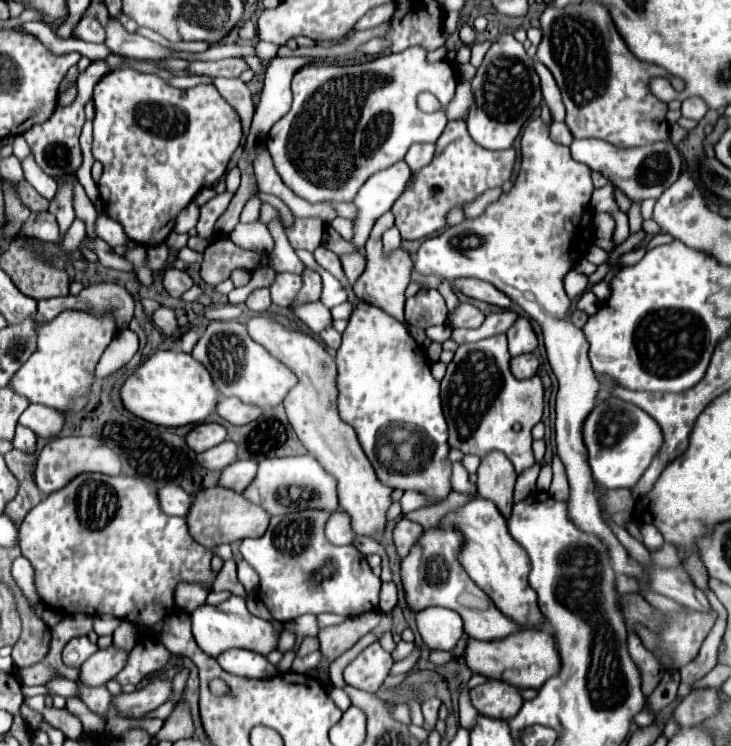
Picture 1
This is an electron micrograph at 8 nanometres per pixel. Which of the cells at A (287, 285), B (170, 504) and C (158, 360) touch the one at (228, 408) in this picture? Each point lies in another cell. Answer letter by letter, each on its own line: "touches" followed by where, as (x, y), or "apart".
A: apart
B: apart
C: touches (216, 406)

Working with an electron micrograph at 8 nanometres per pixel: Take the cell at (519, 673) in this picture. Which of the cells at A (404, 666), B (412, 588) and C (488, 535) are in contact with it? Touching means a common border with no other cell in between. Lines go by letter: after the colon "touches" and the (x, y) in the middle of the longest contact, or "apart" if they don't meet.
A: apart
B: touches (494, 639)
C: touches (532, 628)

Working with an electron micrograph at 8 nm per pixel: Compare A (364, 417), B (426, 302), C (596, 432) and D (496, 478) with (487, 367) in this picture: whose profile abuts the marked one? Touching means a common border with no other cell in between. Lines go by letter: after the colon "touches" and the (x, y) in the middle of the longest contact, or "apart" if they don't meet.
A: touches (444, 415)
B: apart
C: apart
D: touches (505, 456)

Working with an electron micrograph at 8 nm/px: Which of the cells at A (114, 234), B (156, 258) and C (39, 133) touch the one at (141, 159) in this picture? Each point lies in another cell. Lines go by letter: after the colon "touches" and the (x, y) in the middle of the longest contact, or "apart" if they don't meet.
A: touches (120, 225)
B: touches (155, 245)
C: touches (96, 84)

